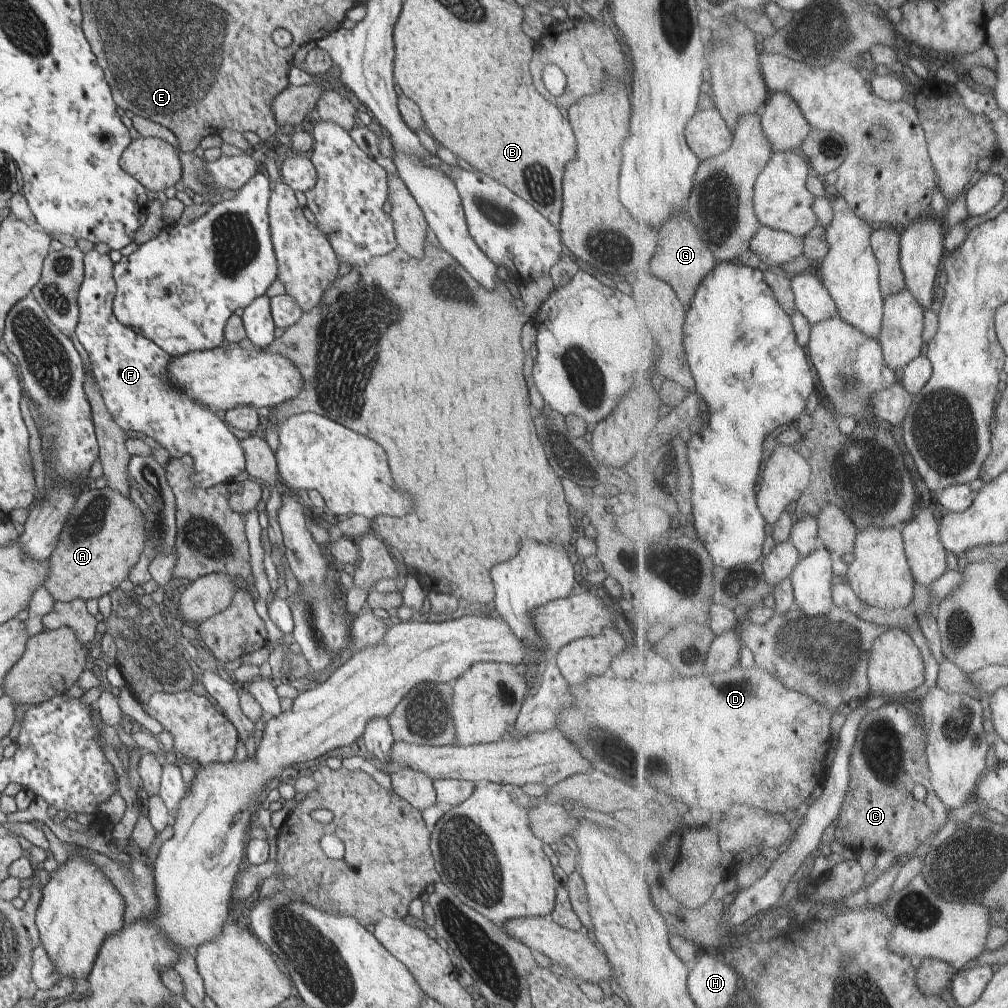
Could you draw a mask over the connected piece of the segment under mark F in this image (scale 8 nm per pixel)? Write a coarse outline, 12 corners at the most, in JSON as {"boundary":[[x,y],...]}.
{"boundary":[[83,258],[78,340],[119,430],[234,481],[240,440],[113,313],[115,265]]}

